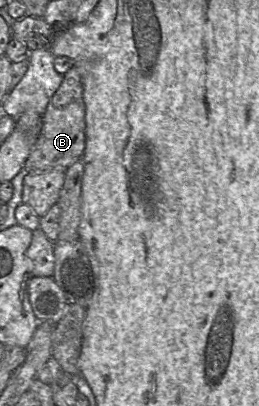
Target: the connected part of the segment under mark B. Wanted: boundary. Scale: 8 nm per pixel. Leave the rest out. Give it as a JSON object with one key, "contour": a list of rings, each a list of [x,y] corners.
{"contour":[[[73,67],[63,75],[60,87],[48,103],[42,117],[41,134],[24,164],[27,173],[45,172],[53,169],[66,170],[81,160],[86,145],[85,128],[83,85],[77,68]]]}

